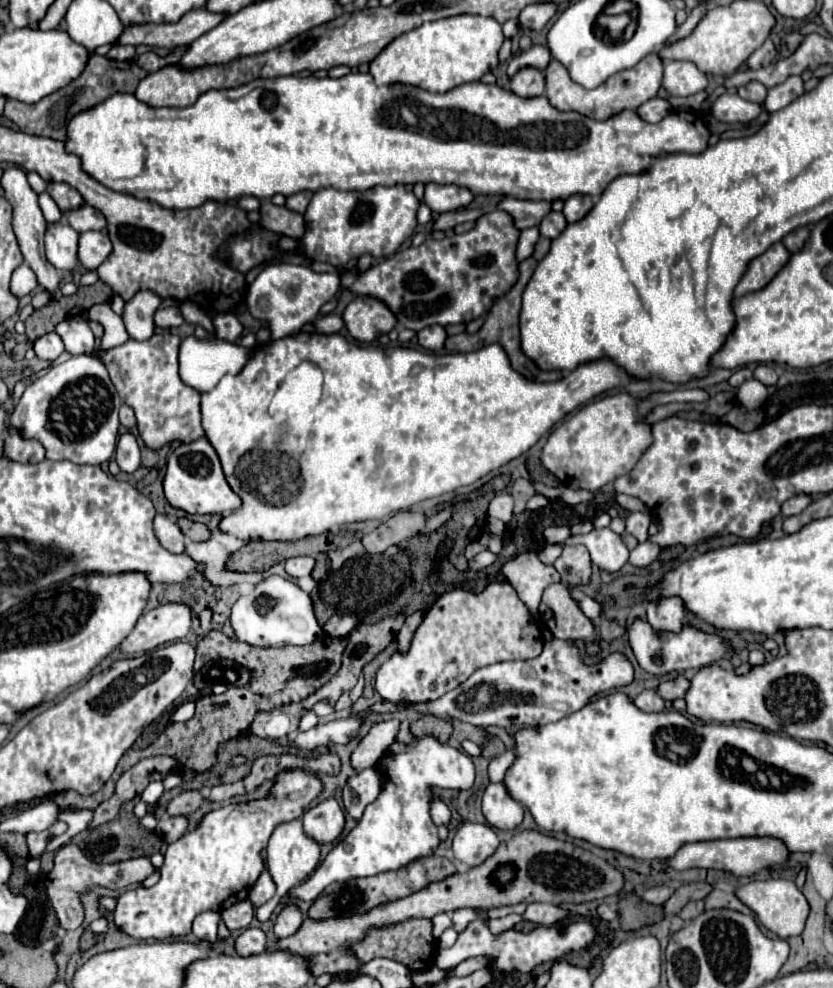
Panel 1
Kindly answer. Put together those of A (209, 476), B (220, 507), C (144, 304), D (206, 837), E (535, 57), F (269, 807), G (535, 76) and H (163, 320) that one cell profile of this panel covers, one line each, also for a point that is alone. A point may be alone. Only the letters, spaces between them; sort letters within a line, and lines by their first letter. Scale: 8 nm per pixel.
A B
C
D F
E
G
H

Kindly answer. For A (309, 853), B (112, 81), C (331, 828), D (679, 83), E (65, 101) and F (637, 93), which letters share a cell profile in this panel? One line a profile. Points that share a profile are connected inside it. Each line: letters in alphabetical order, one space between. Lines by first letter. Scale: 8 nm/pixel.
A
B E
C
D
F

